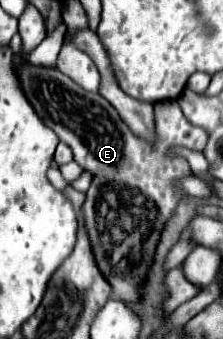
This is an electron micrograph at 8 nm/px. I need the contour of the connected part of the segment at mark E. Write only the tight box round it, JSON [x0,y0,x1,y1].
[18,63,206,301]

